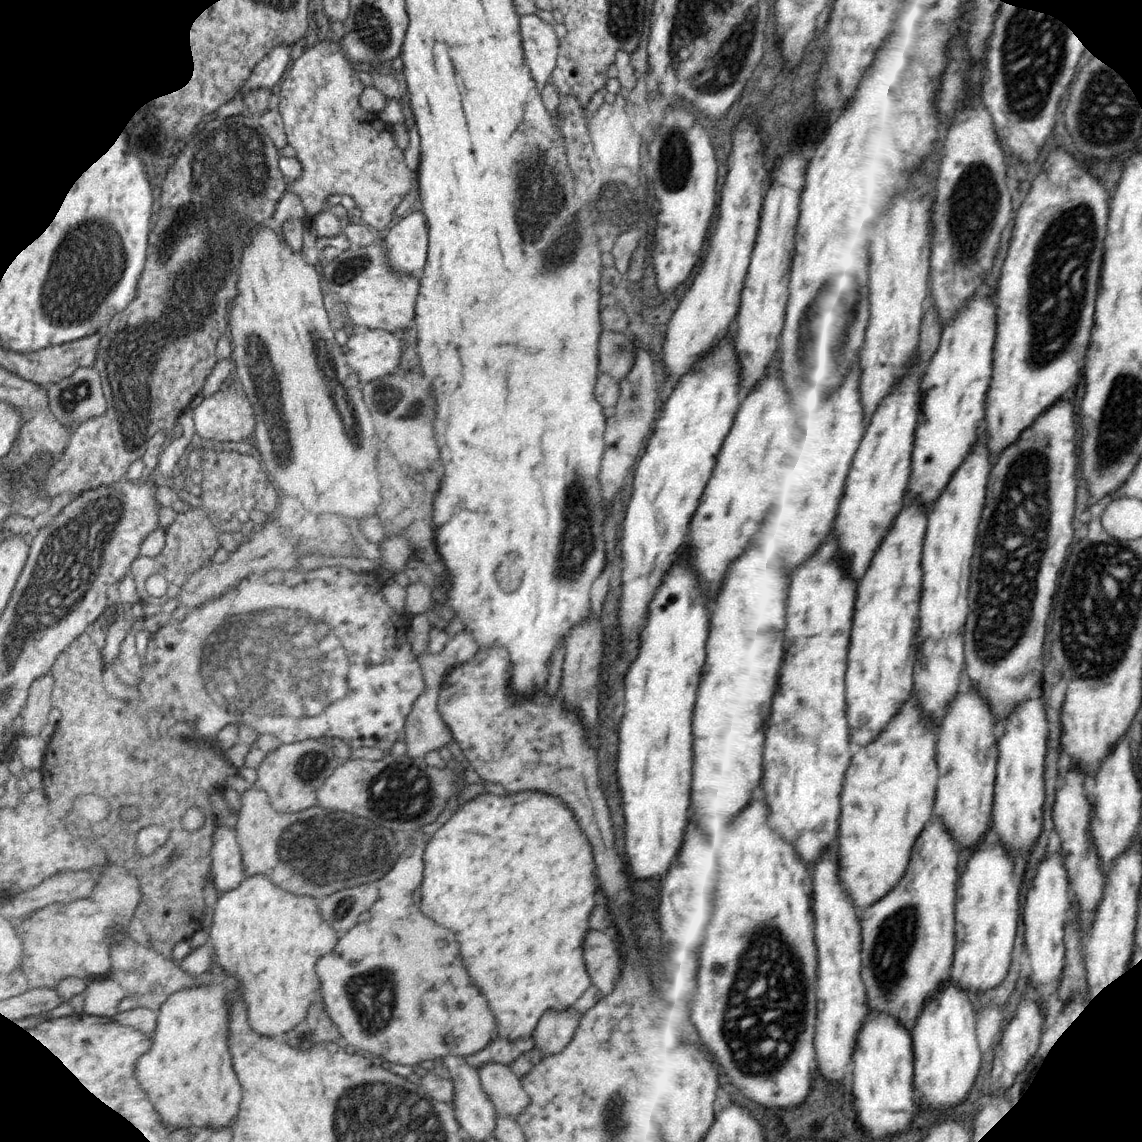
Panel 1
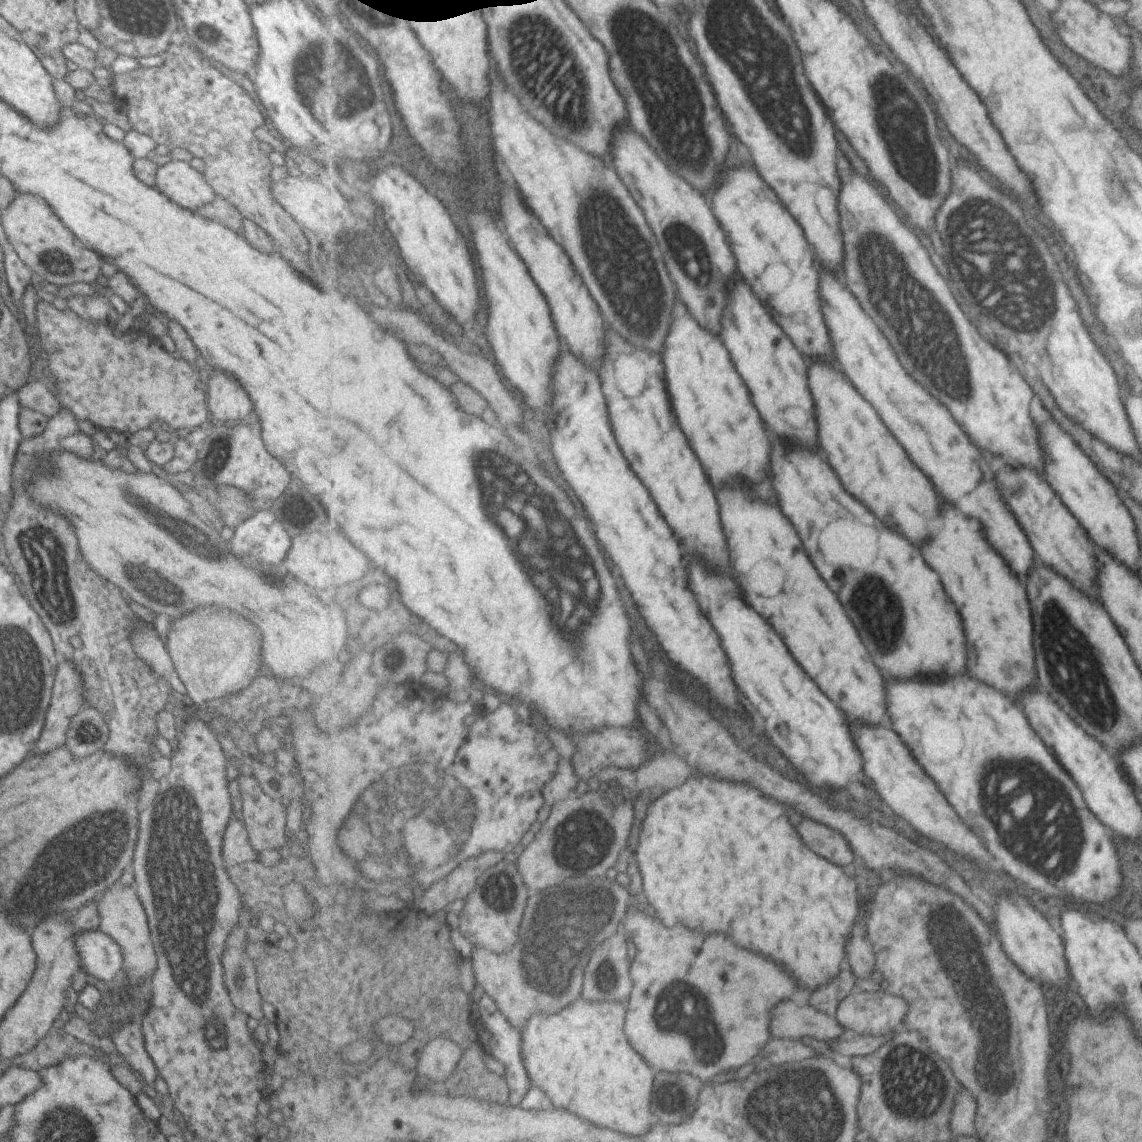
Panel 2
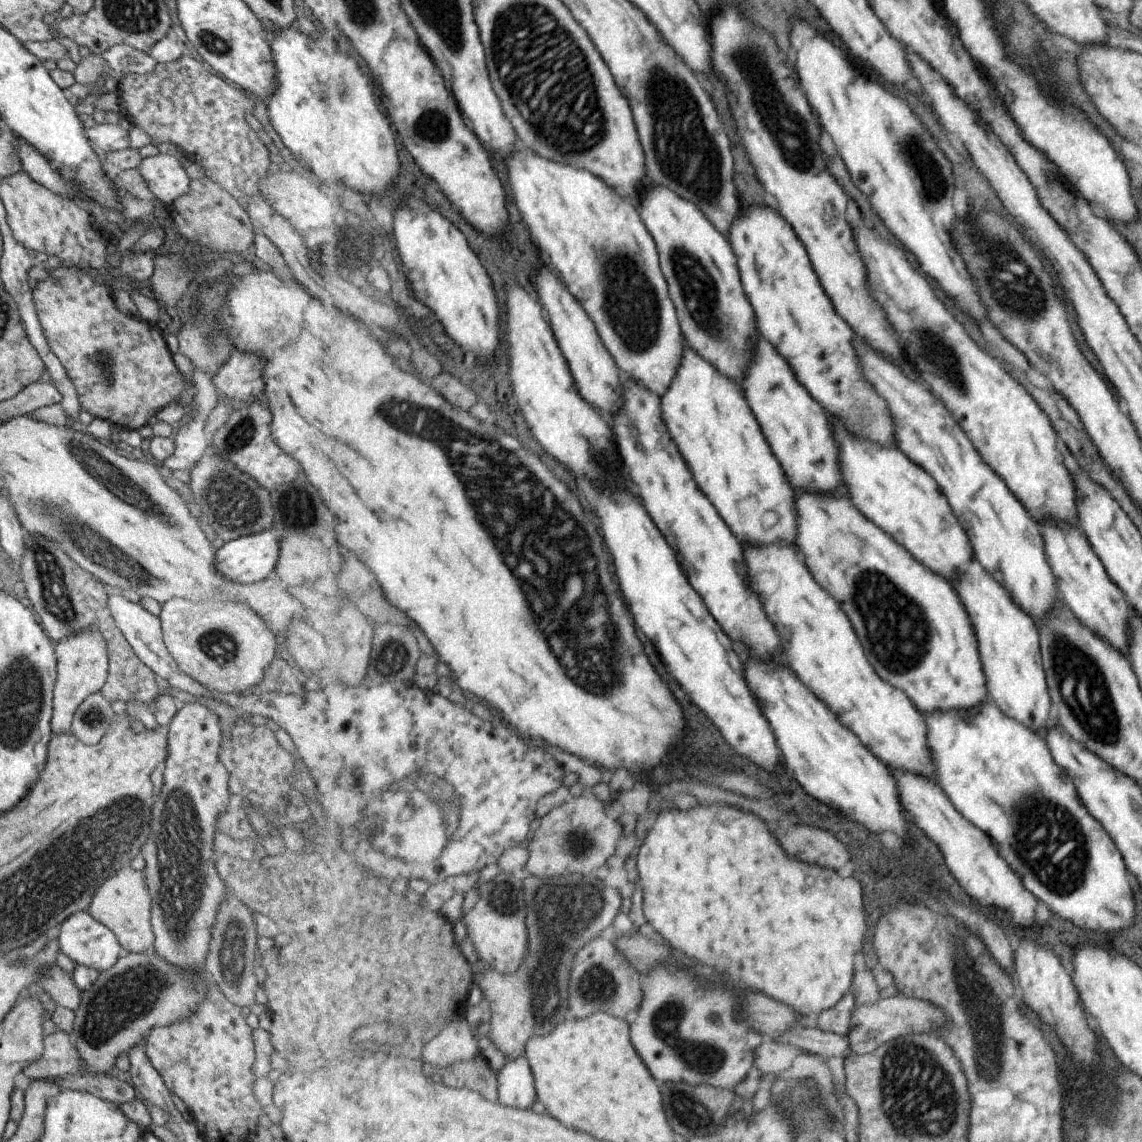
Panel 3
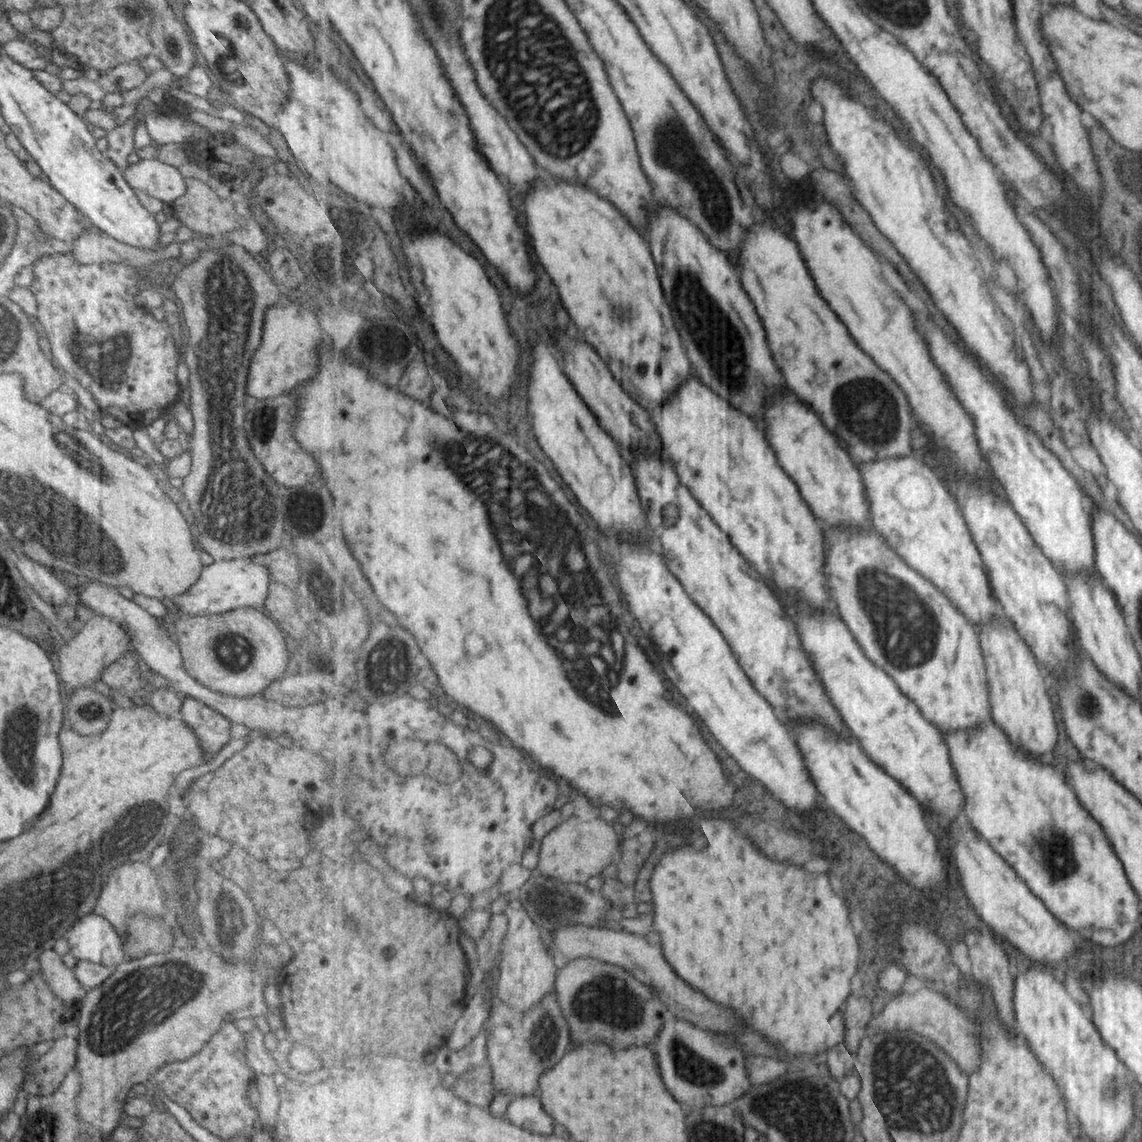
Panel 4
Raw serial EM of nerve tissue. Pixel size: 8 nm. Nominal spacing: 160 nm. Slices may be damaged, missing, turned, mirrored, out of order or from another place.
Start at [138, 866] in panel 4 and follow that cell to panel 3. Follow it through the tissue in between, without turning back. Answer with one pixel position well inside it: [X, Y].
[123, 903]

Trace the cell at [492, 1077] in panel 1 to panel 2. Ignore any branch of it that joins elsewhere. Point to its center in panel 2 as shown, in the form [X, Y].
[873, 1013]

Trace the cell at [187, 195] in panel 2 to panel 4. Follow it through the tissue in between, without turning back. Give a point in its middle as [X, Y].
[163, 182]

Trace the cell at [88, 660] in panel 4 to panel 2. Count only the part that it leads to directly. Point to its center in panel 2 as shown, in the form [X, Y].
[66, 699]

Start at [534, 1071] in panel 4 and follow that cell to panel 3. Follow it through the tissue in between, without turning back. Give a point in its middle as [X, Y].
[564, 914]

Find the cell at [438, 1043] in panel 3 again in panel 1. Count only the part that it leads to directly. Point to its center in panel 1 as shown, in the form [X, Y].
[63, 942]

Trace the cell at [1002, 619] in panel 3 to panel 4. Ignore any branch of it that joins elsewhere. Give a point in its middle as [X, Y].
[1019, 706]

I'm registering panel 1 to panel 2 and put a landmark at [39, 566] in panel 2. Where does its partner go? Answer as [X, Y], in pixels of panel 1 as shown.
[168, 230]

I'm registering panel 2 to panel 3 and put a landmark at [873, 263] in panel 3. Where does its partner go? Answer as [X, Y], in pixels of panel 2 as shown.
[873, 263]

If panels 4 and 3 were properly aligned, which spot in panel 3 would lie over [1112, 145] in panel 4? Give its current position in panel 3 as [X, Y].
[1118, 155]

